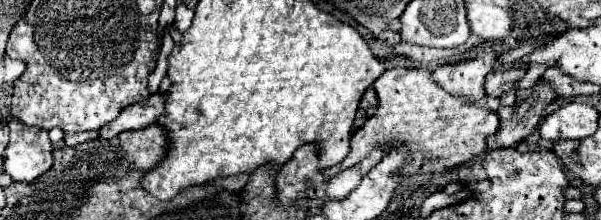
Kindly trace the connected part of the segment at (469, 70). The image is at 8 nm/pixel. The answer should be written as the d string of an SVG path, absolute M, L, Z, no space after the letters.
M485 53L483 57L473 61L443 65L433 71L433 81L453 97L461 97L475 103L485 95L483 83L487 73L493 67L493 61L495 61L495 55Z

